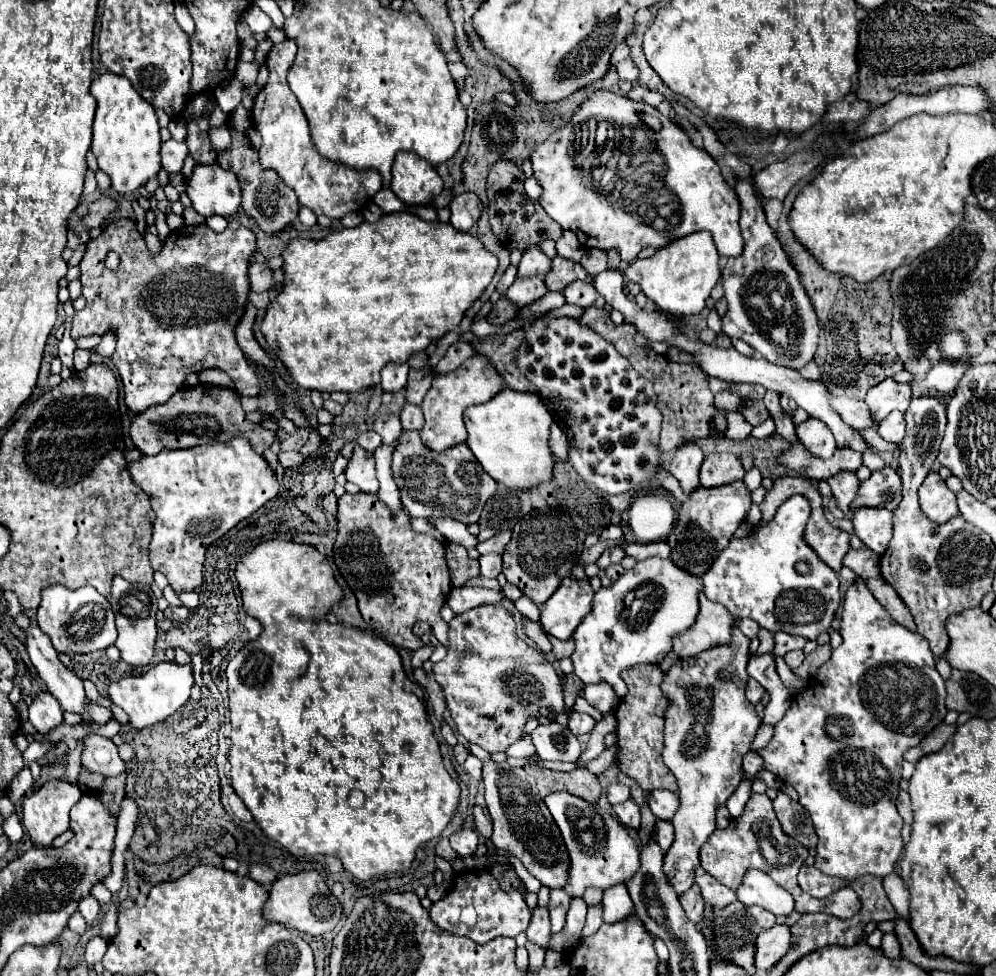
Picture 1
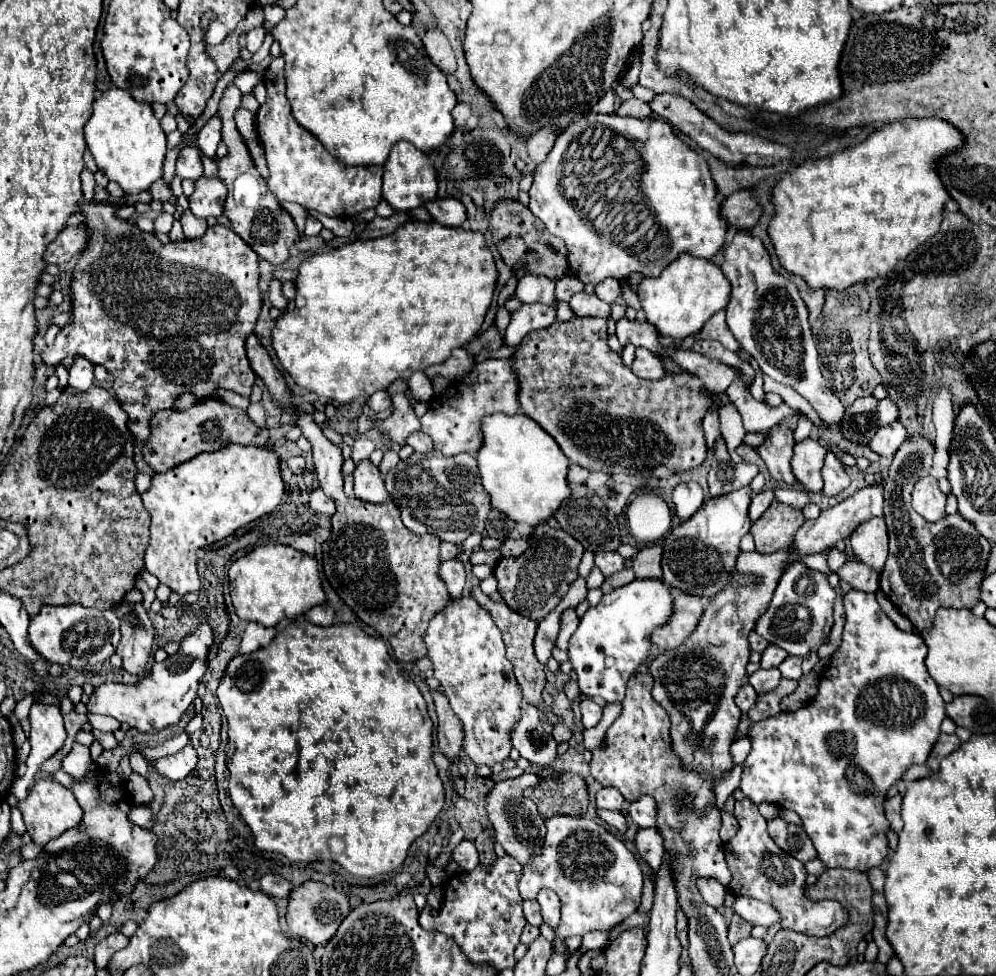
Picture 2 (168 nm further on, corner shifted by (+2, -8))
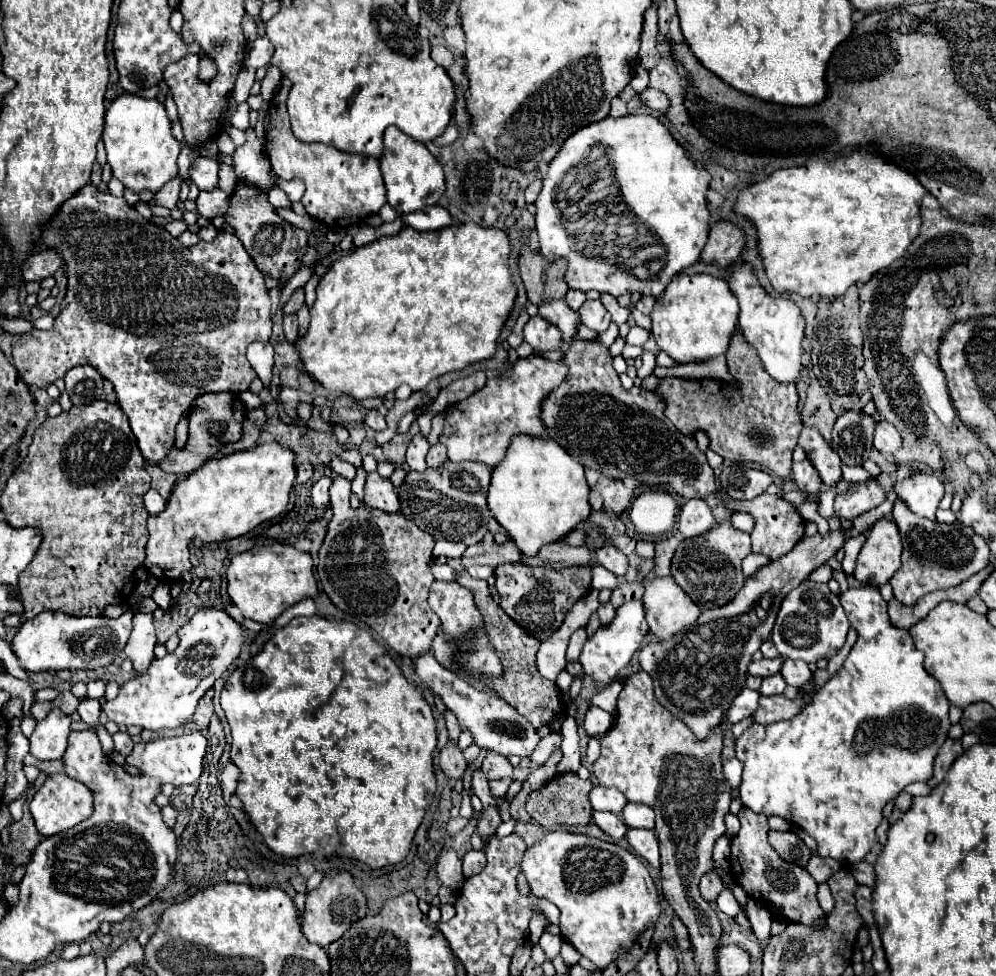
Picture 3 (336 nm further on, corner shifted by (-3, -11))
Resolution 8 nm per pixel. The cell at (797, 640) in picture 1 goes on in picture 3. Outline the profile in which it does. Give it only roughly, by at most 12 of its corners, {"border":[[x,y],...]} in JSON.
{"border":[[782,657],[760,659],[748,665],[750,675],[768,677],[778,673]]}

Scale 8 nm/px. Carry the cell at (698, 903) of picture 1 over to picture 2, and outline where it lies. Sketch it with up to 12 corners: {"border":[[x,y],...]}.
{"border":[[677,912],[677,936],[687,948],[687,918]]}

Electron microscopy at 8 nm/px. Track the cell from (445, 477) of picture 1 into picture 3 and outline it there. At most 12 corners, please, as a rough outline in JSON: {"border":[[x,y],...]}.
{"border":[[490,467],[408,471],[402,515],[434,539],[488,531]]}

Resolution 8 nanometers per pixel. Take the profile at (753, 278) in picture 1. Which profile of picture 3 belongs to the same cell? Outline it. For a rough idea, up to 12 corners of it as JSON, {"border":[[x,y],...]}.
{"border":[[750,263],[726,281],[740,303],[738,331],[782,383],[802,379],[806,321],[772,297]]}

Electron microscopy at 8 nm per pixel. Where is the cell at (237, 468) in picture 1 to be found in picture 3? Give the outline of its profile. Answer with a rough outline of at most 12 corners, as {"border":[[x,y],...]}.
{"border":[[278,443],[208,459],[148,517],[158,581],[188,545],[226,541],[288,505],[294,453]]}

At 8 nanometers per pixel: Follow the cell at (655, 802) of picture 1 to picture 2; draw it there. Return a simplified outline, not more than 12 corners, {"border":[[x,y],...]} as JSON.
{"border":[[641,796],[627,806],[639,828],[655,826],[657,806],[651,796]]}

